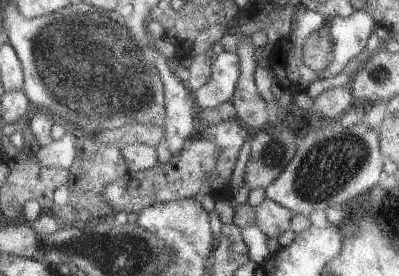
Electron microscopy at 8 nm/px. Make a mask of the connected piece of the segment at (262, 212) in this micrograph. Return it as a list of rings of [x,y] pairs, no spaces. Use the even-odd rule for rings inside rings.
[[[265,198],[262,203],[255,207],[256,225],[268,237],[278,237],[279,234],[290,230],[290,224],[294,212],[287,207],[281,206],[278,202]]]

